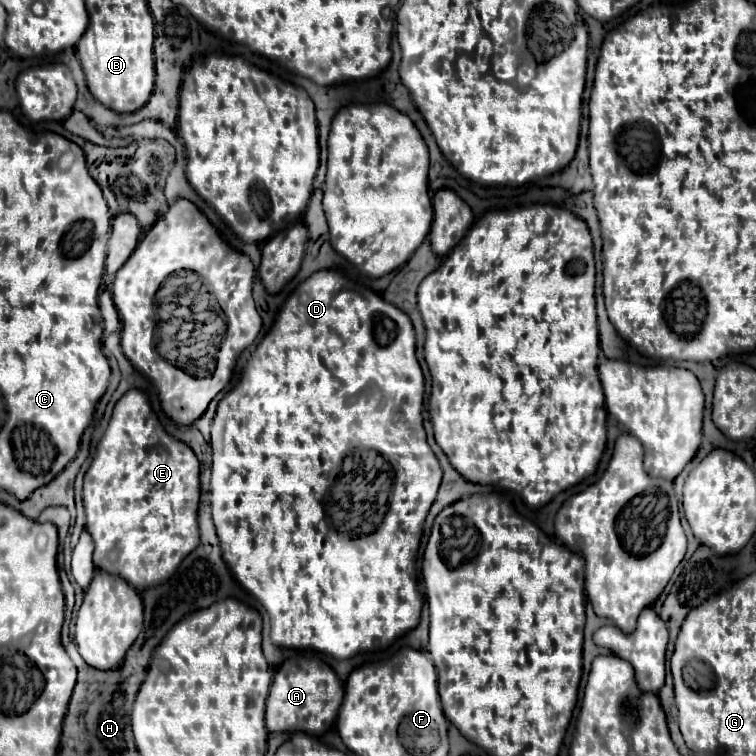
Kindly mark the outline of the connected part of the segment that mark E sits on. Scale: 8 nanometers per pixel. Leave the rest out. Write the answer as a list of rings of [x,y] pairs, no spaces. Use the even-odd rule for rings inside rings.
[[[128,390],[114,406],[114,412],[112,412],[112,418],[110,418],[110,424],[102,436],[102,440],[98,442],[96,446],[96,454],[94,454],[94,460],[84,476],[84,510],[86,510],[86,530],[90,532],[96,548],[94,548],[94,564],[96,568],[100,570],[106,570],[110,574],[118,574],[122,576],[126,582],[130,582],[130,586],[134,586],[136,590],[144,590],[144,588],[150,588],[150,586],[158,586],[160,582],[168,580],[176,566],[180,566],[180,562],[198,546],[200,542],[200,532],[198,532],[198,502],[200,502],[200,462],[194,454],[194,450],[176,440],[172,434],[168,434],[162,426],[162,422],[158,420],[158,416],[152,412],[150,408],[150,402],[146,398],[144,392],[140,390]]]

